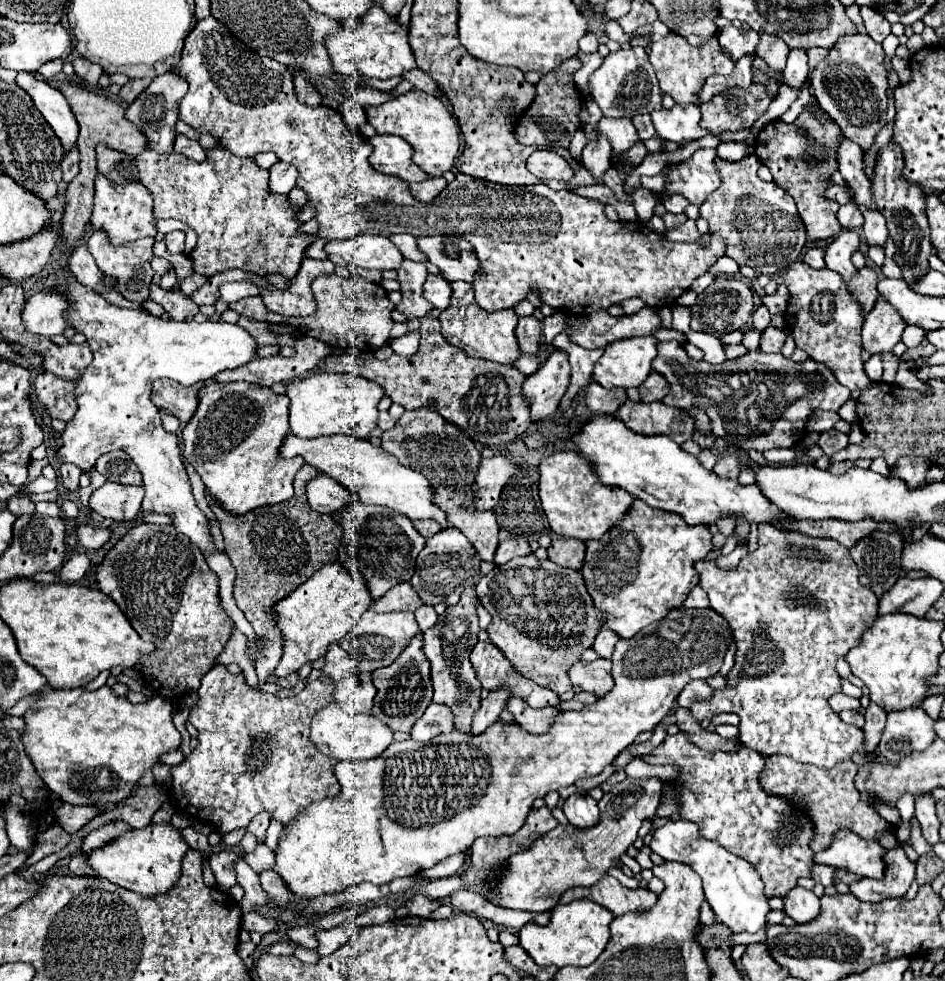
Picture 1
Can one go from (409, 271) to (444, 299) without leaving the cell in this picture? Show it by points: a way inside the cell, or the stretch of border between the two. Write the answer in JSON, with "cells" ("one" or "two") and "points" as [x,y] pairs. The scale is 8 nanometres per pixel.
{"cells":"two","points":[[429,275],[423,286],[423,296],[435,308]]}

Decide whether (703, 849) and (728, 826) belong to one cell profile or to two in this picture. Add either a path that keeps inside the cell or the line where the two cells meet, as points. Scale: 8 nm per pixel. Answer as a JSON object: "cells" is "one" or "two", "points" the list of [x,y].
{"cells":"two","points":[[682,819],[695,823],[699,827],[700,835],[704,839],[718,843],[726,851],[749,861],[760,876],[764,895],[768,898]]}

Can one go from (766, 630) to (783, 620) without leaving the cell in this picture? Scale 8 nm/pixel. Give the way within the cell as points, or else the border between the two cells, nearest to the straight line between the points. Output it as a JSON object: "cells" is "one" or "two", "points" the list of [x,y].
{"cells":"one","points":[[774,624]]}

